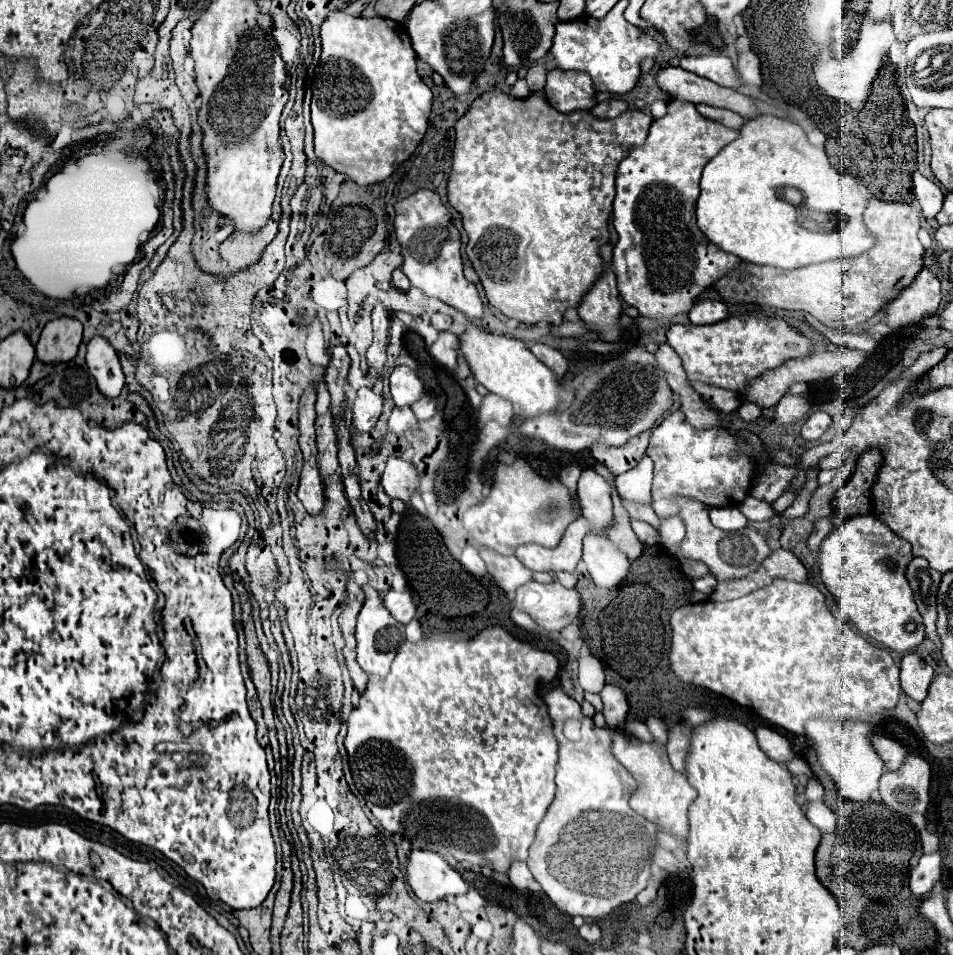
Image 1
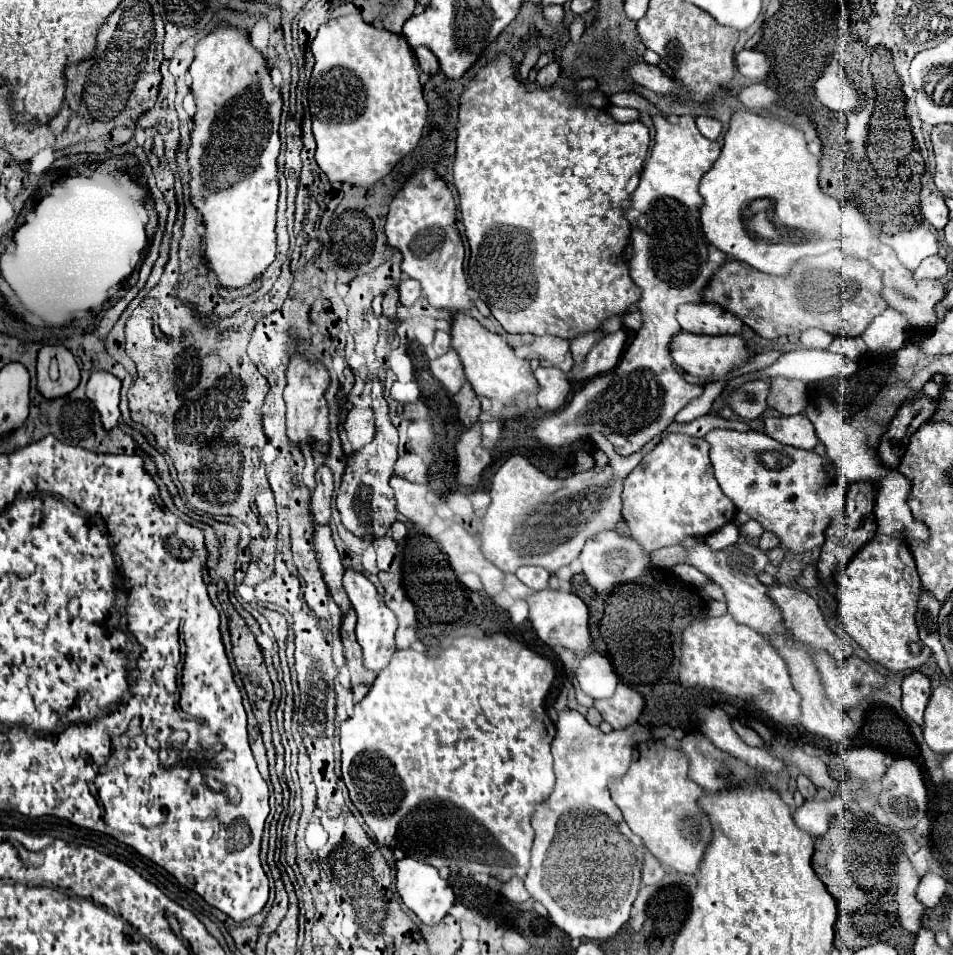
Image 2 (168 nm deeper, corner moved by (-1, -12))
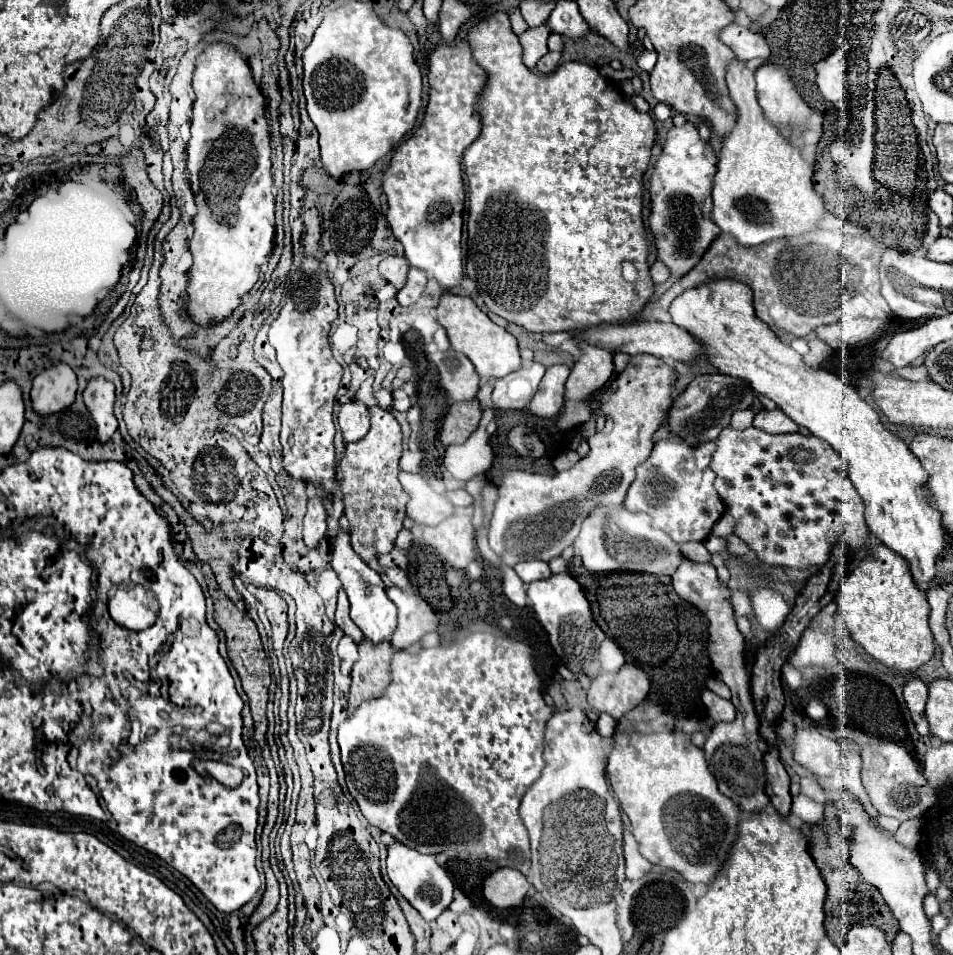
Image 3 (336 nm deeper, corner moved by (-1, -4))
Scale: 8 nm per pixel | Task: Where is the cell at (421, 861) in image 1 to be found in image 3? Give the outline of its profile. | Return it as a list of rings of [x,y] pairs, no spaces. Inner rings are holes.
[[[395,842],[389,846],[387,856],[387,874],[391,882],[397,886],[397,890],[409,900],[409,904],[429,922],[435,920],[445,908],[449,908],[453,900],[453,882],[449,874],[435,862],[435,856],[421,854],[417,850],[411,850],[403,846],[401,842]]]

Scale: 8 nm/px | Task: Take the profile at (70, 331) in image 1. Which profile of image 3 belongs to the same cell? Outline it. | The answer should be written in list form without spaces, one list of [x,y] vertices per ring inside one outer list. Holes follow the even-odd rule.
[[[51,362],[49,368],[45,368],[41,374],[35,376],[33,388],[31,388],[31,402],[33,402],[35,412],[53,414],[53,412],[61,412],[69,408],[71,402],[75,400],[75,392],[77,392],[77,376],[73,368],[65,362]]]

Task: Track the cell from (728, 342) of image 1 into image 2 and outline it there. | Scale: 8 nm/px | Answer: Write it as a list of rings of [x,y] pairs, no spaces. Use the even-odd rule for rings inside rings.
[[[679,332],[671,340],[671,358],[679,368],[683,368],[683,372],[697,378],[709,378],[713,382],[723,378],[733,368],[745,364],[751,358],[751,350],[747,348],[741,336],[699,336],[699,334]]]

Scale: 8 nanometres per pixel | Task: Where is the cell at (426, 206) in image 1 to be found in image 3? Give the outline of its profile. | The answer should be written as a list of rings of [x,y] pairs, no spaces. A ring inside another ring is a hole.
[[[439,44],[429,56],[429,104],[425,108],[423,124],[415,134],[405,140],[393,154],[389,168],[383,174],[383,190],[387,194],[389,210],[387,222],[393,236],[403,244],[405,258],[413,268],[425,270],[427,278],[433,278],[443,290],[453,290],[461,286],[463,280],[463,256],[461,256],[461,226],[463,226],[463,206],[465,188],[461,178],[461,156],[463,150],[479,136],[481,122],[475,114],[475,100],[485,84],[483,70],[473,62],[469,44]]]

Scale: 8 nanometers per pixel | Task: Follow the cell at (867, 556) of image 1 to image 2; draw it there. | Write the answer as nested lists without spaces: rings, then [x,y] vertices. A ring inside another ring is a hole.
[[[877,534],[847,568],[841,568],[835,576],[836,590],[834,597],[838,602],[838,621],[843,626],[845,632],[869,654],[869,658],[881,666],[885,666],[891,672],[903,672],[903,670],[917,670],[921,668],[927,658],[931,656],[931,650],[927,644],[921,642],[919,632],[917,632],[917,602],[921,596],[921,580],[915,568],[915,560],[911,550],[897,538],[891,536],[881,536]]]

